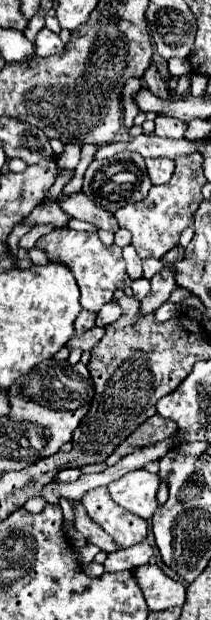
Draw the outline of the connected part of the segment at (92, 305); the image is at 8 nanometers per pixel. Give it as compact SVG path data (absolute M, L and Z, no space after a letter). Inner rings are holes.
M71 227L63 229L53 229L51 233L43 235L37 243L37 249L43 249L49 261L63 263L69 271L73 271L73 277L81 289L81 305L87 311L97 313L103 303L113 299L113 293L117 289L127 289L131 279L125 271L125 261L121 257L121 247L105 247L97 233L87 233L87 231L75 231Z

